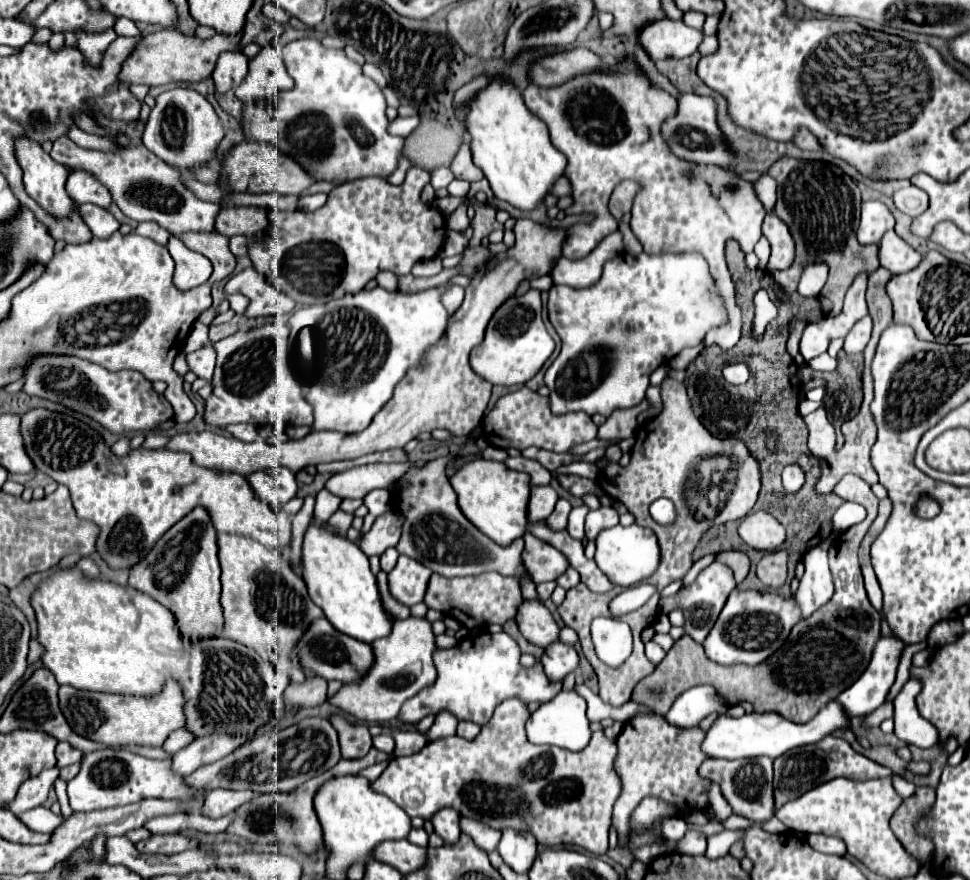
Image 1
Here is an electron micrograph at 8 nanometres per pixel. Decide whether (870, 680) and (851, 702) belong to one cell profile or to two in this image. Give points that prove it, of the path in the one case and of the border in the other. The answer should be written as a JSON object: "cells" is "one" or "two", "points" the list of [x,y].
{"cells":"one","points":[[862,691]]}

